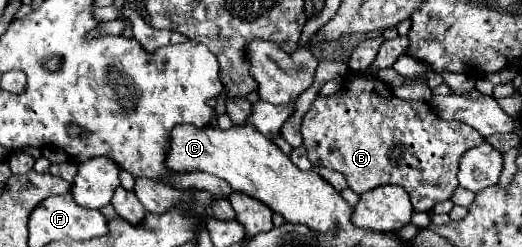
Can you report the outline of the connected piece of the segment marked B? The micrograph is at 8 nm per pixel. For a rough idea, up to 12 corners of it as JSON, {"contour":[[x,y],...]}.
{"contour":[[379,78],[317,96],[313,166],[357,194],[397,184],[429,212],[485,142]]}

